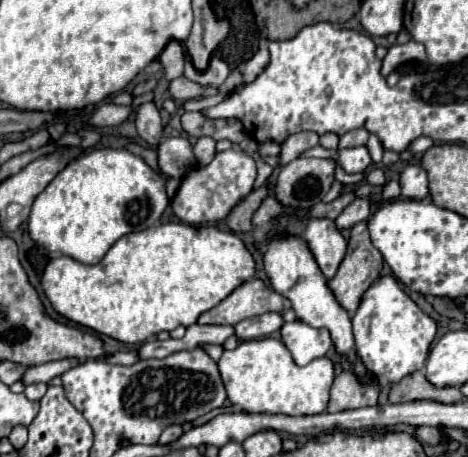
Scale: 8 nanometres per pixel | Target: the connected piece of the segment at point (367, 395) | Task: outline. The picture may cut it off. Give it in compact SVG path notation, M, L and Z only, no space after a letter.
M344 370L336 376L334 386L330 390L328 412L342 412L350 408L374 406L380 394L378 380L362 382L352 370Z

